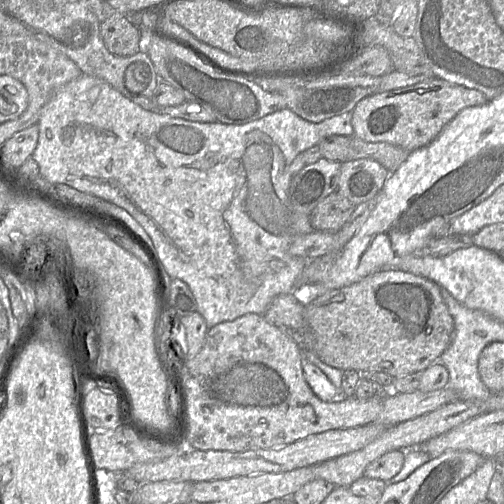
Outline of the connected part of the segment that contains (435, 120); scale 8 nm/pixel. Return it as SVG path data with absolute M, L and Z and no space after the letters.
M434 77L411 86L376 93L354 108L354 136L367 142L387 142L410 152L435 140L445 126L463 109L482 106L489 99L480 91Z

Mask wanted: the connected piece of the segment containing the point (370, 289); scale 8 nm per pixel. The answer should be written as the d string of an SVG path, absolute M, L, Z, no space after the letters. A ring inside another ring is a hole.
M384 269L371 274L362 280L339 289L327 291L305 306L306 320L313 332L313 352L323 363L341 371L354 370L362 375L382 372L394 379L405 377L411 373L423 372L435 362L448 347L454 331L454 321L441 295L441 287L435 282L409 272Z

